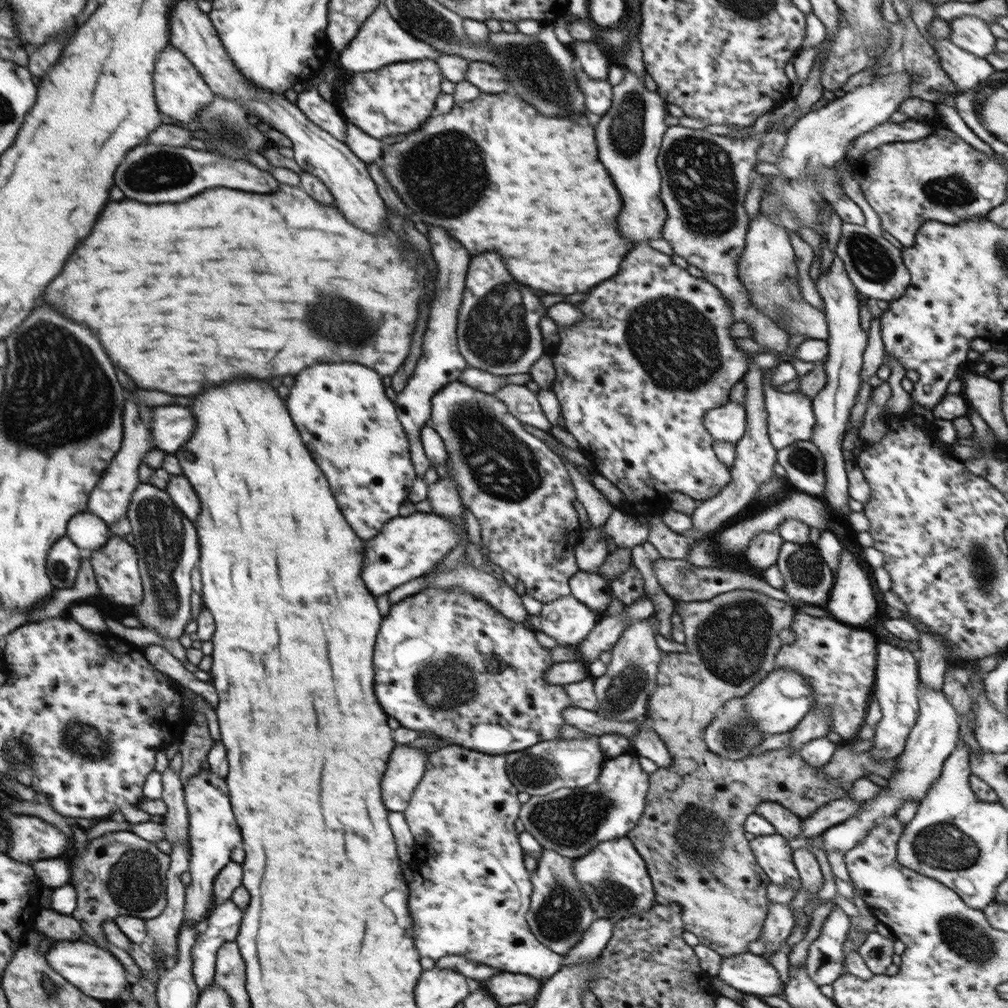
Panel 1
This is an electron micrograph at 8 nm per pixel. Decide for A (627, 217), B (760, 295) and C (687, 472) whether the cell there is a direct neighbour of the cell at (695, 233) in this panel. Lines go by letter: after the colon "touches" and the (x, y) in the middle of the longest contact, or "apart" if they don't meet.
A: touches (661, 181)
B: touches (748, 291)
C: touches (722, 296)

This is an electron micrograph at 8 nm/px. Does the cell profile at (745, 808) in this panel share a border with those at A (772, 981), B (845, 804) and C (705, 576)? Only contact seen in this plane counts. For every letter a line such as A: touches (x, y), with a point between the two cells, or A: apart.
A: touches (735, 953)
B: touches (822, 806)
C: touches (747, 589)

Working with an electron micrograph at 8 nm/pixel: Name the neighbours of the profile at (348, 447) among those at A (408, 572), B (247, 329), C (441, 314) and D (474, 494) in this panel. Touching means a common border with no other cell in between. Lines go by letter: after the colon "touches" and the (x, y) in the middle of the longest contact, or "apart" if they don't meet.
A: touches (381, 527)
B: touches (342, 360)
C: touches (406, 438)
D: apart

